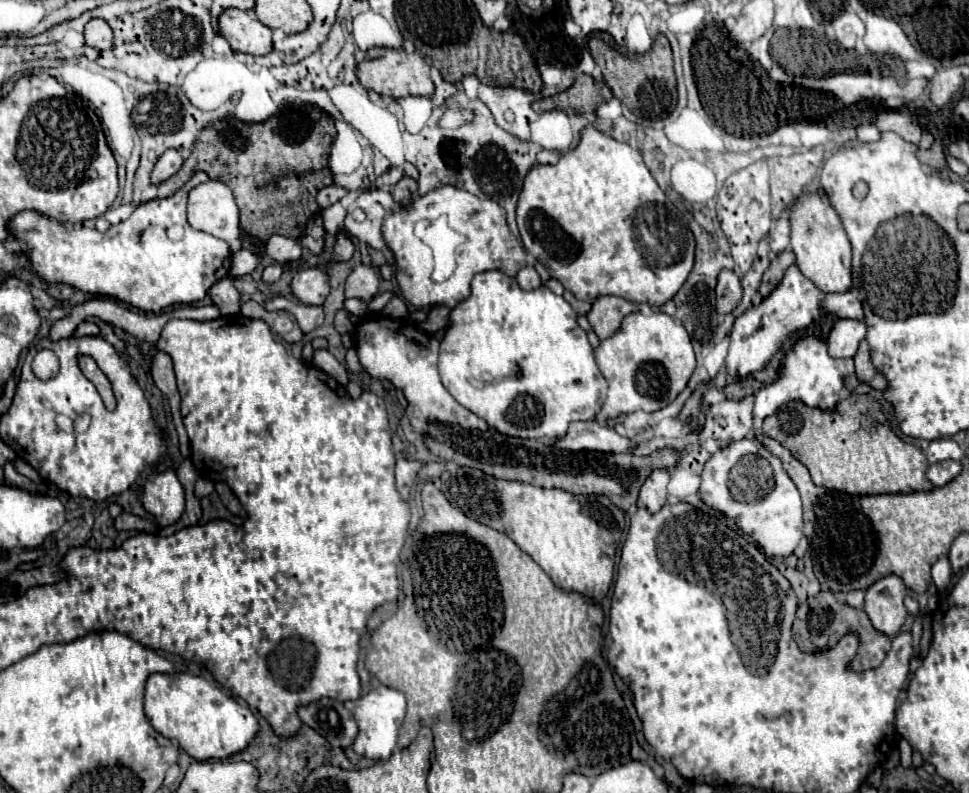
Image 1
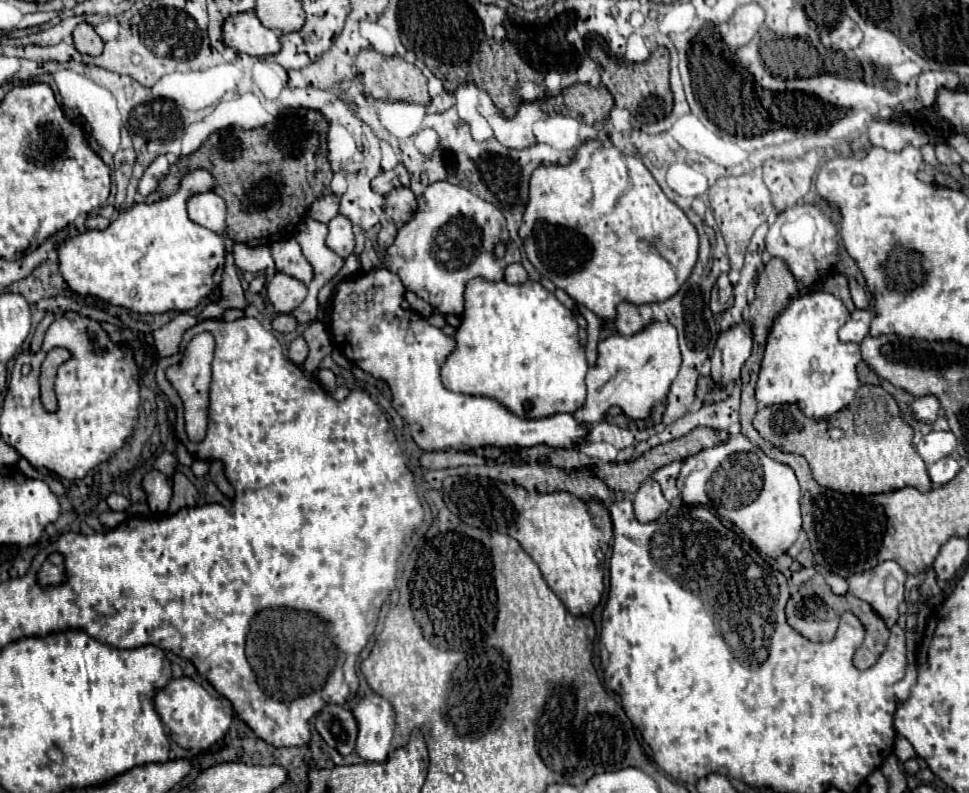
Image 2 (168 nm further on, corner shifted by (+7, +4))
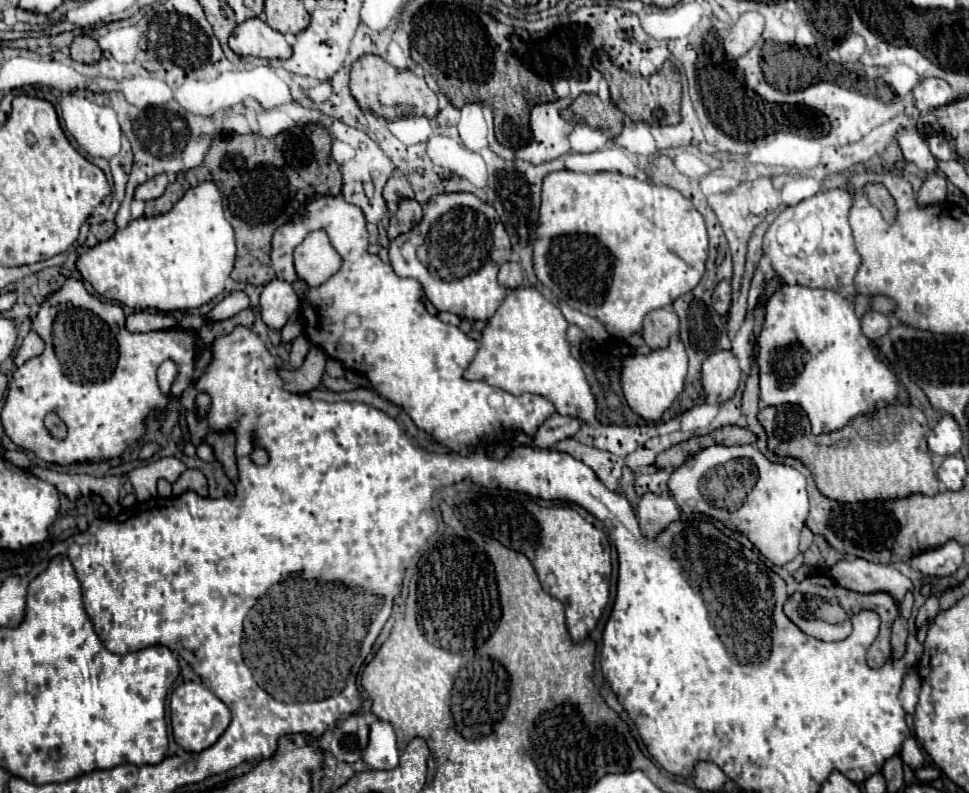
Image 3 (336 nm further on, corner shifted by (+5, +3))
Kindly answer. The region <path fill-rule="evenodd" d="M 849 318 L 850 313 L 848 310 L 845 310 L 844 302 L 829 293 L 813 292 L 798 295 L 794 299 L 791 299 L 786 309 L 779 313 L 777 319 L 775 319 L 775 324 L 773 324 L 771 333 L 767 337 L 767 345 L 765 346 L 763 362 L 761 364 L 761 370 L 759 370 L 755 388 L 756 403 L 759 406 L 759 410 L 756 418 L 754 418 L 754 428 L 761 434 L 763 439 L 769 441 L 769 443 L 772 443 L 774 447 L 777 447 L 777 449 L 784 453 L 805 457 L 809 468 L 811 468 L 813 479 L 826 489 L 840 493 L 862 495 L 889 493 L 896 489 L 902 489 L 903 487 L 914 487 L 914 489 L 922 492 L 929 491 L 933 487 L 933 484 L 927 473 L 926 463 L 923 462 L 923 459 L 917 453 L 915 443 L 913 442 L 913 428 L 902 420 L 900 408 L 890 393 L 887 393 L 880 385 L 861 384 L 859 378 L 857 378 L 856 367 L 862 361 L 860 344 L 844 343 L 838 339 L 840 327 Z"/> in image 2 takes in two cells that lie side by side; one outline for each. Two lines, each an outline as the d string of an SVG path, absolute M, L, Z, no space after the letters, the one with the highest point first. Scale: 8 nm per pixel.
M813 292L791 299L786 309L779 313L767 337L761 370L755 388L756 403L765 408L776 404L796 404L812 419L825 419L852 403L861 386L856 367L862 361L860 344L844 343L838 339L838 331L850 318L844 302L834 295Z
M880 385L859 386L852 403L825 419L807 417L796 404L759 407L754 428L784 453L805 457L812 476L826 489L873 495L903 487L926 492L933 487L926 463L917 453L914 430L906 424L895 399Z

